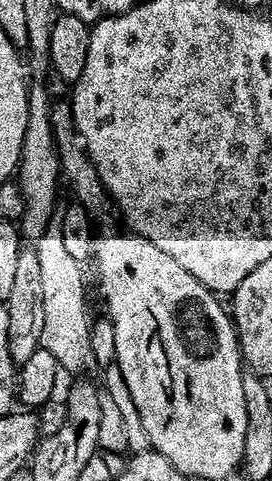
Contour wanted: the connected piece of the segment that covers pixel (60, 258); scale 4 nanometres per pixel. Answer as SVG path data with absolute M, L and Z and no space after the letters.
M53 219L46 234L38 241L42 262L42 287L48 291L46 298L46 326L42 329L40 346L50 350L65 373L80 372L93 363L91 334L93 317L88 317L88 292L84 289L84 276L80 272L56 272L59 268L76 268L78 261L70 258L66 242L62 242L63 219Z

